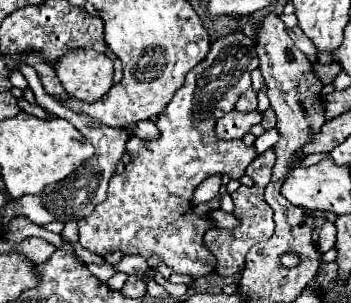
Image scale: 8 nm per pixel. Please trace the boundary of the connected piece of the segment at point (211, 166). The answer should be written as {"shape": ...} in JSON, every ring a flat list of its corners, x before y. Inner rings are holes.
{"shape":[[231,33,215,43,211,43,211,51,205,61,195,65,191,73,187,73,185,85,175,93,171,99,171,105,157,117,155,125,159,129,159,137,153,141,139,139,131,135,125,145,125,153,131,157,131,161,125,165,125,171,121,175,113,175,109,181,109,193,103,203,93,209,89,217,83,217,79,221,79,243,93,251,95,255,115,253,121,251,123,255,141,255,151,257,157,255,167,267,171,267,175,273,185,273,193,277,205,277,215,271,215,257,205,247,203,235,207,229,221,227,221,229,237,229,239,221,223,211,213,211,209,215,195,215,185,217,193,211,193,189,197,185,211,177,211,175,229,175,233,179,243,177,249,163,255,159,255,147,247,147,243,141,219,141,215,137,215,123,219,117,235,109,235,101,251,87,251,71,259,67,259,59,255,53,253,39,245,37,243,33]]}

